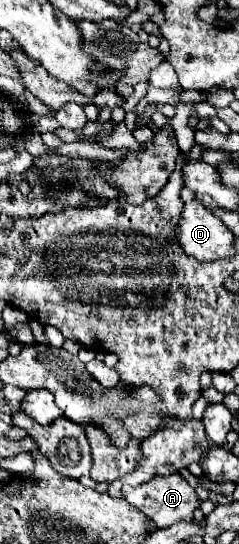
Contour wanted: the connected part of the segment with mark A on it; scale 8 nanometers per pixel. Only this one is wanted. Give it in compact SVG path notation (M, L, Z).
M174 472L170 476L154 476L152 480L132 488L132 486L124 486L124 498L134 504L138 510L142 510L148 518L152 518L158 528L162 526L170 526L176 524L180 520L184 522L192 522L194 520L194 508L200 506L200 500L194 492L194 488L186 482L186 478L180 472Z

